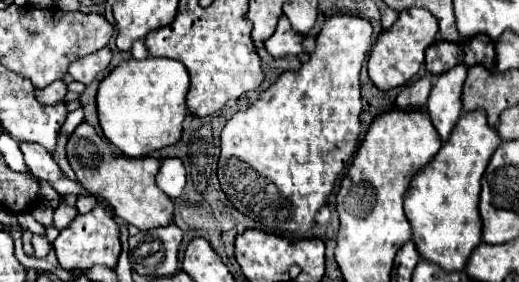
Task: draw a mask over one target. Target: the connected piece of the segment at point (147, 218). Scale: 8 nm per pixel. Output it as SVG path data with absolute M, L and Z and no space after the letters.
M81 122L67 140L67 160L77 174L81 186L113 206L115 214L139 230L171 224L173 202L155 184L155 174L161 166L157 158L127 158L113 144L109 144L91 124Z

